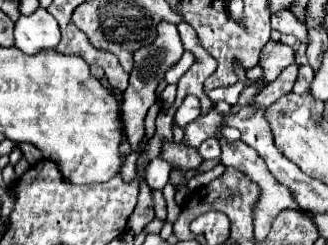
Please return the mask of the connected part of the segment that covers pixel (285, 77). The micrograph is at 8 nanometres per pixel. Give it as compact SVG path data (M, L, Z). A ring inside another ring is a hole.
M287 66L257 98L257 106L261 108L267 108L271 106L273 102L277 102L281 96L289 94L293 84L295 84L295 78L297 78L297 66Z

